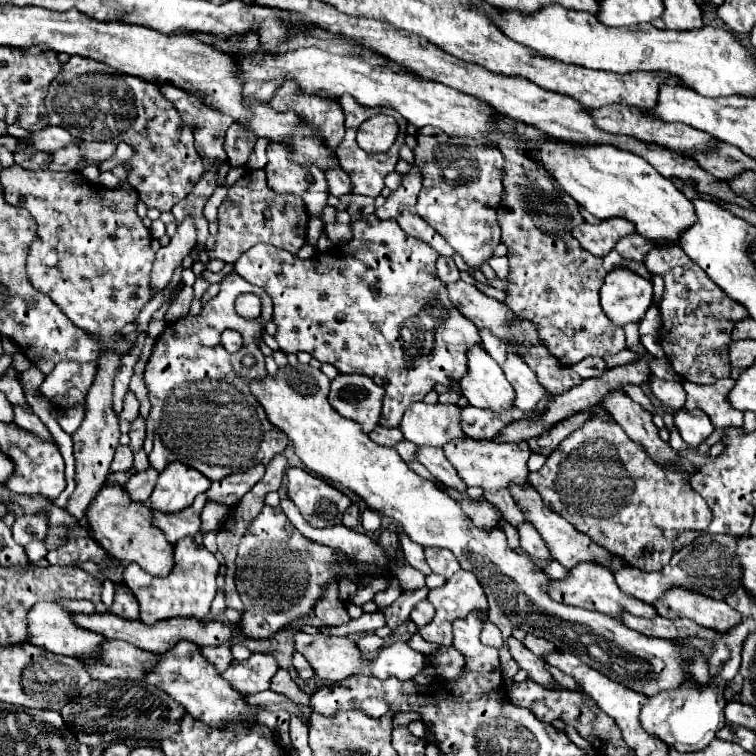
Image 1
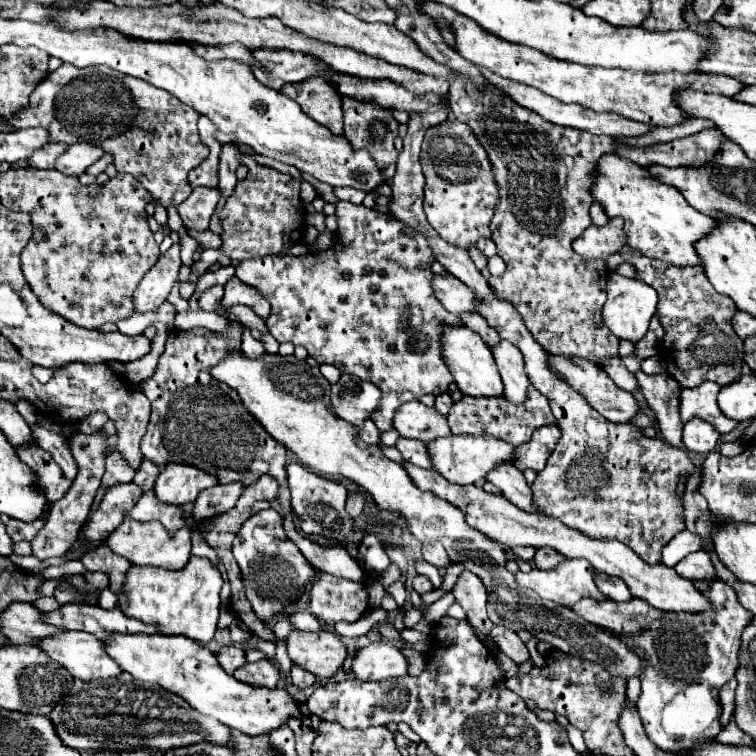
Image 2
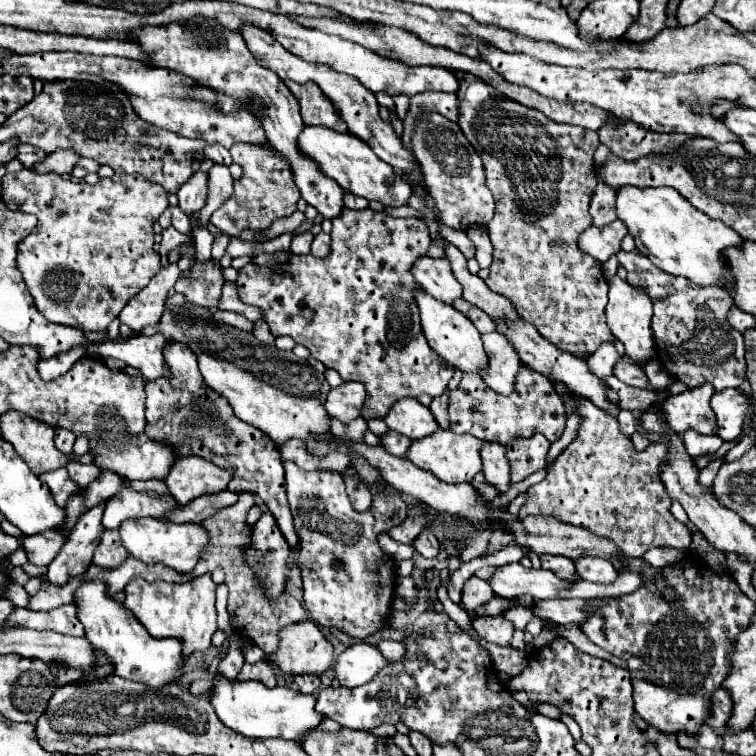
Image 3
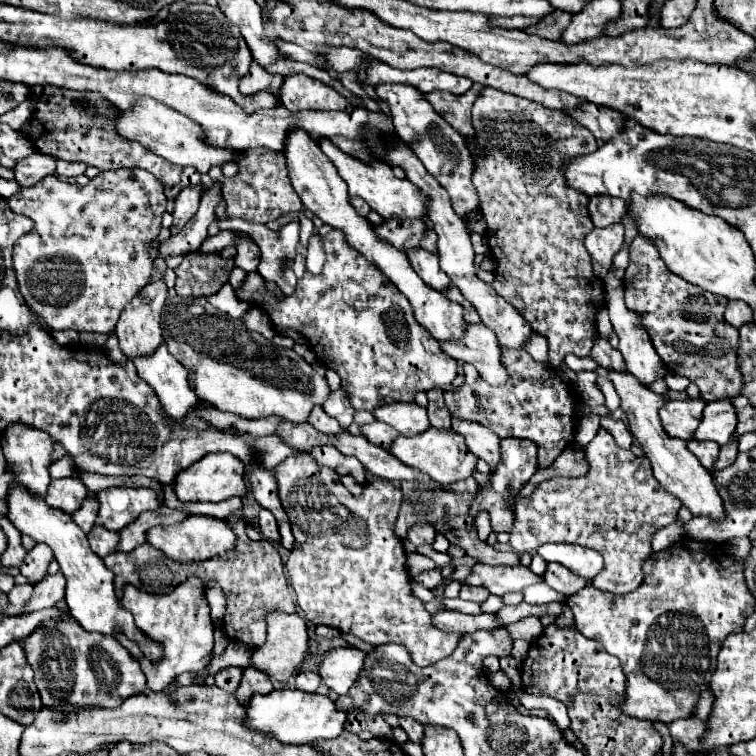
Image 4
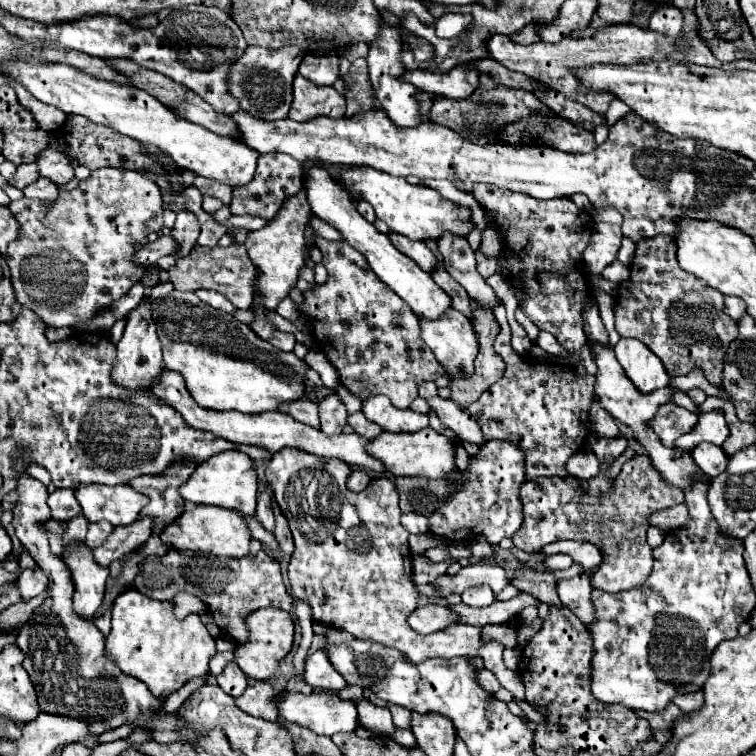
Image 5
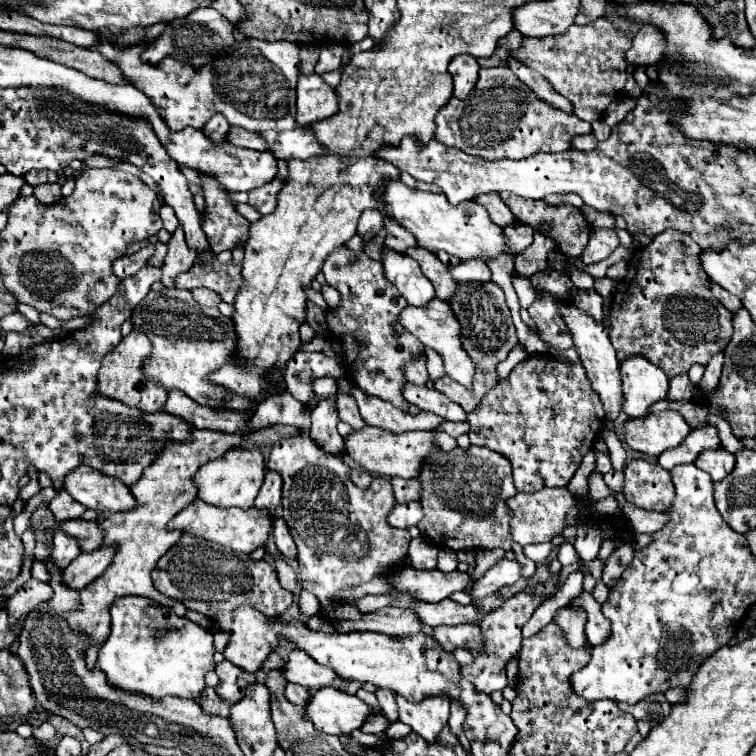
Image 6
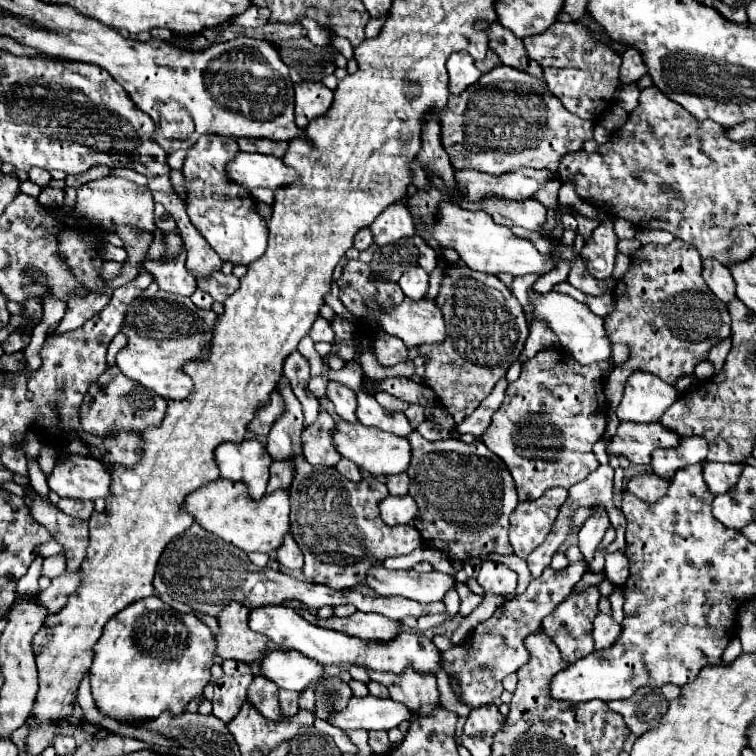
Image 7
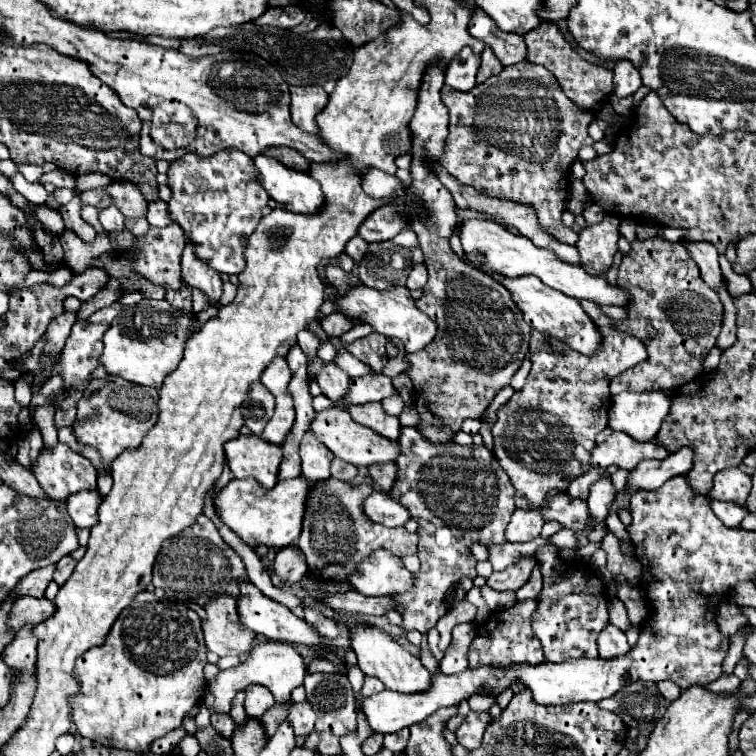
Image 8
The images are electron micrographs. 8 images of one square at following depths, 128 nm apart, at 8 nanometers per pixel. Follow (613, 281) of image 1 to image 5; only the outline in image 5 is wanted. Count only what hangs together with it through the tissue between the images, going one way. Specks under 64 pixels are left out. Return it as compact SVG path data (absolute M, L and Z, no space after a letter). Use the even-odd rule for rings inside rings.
M624 237L617 258L625 265L630 265L636 250L636 244L630 239ZM620 338L614 350L626 376L642 394L654 392L670 384L670 376L666 374L664 364L642 342L634 338Z

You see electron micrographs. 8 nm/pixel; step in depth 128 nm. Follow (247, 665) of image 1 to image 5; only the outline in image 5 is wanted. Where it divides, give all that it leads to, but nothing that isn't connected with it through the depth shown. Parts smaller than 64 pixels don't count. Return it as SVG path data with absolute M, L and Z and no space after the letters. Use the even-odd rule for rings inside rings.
M248 678L248 688L242 696L236 698L236 704L240 710L244 710L250 716L258 716L270 722L276 722L278 712L274 712L274 690L268 682Z

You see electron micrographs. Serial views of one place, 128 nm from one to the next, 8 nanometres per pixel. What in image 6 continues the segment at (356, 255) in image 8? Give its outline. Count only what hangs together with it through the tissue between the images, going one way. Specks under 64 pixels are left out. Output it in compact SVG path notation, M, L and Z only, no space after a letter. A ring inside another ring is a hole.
M364 210L358 220L358 234L364 242L372 240L382 228L382 214L378 210Z

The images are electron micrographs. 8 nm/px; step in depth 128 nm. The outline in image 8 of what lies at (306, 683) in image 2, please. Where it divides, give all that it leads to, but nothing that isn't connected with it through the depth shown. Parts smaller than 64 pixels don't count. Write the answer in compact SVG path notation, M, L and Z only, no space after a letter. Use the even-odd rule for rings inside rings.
M274 706L274 708L266 710L266 712L258 718L258 722L264 726L264 732L268 732L268 740L274 736L278 724L288 716L288 710L290 710L290 706L288 706L288 708L278 708L278 706Z

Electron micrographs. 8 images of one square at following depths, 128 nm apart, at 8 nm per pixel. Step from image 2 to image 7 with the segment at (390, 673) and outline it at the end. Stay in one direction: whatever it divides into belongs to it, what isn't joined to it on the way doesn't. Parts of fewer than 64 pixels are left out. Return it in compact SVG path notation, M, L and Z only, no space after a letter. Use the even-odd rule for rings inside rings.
M272 650L260 662L260 676L272 680L284 690L304 690L322 680L324 666L294 650Z

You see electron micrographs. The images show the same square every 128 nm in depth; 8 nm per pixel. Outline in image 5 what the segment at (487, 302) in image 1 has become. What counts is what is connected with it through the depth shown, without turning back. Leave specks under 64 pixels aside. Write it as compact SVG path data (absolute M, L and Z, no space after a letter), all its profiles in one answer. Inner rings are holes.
M390 232L388 236L390 236L390 242L392 242L400 252L404 252L408 258L412 258L422 270L432 272L432 270L438 266L434 254L428 250L428 246L424 246L424 242L406 240L406 236L398 236L396 232Z

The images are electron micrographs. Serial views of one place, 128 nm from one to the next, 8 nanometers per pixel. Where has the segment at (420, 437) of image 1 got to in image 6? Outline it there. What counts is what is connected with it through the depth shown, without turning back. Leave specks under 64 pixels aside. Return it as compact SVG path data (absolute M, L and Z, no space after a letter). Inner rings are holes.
M352 382L352 396L356 398L360 414L368 426L378 426L394 434L408 430L434 430L444 422L434 412L420 412L412 416L404 410L394 408L390 402L384 402L376 396L366 396L354 382Z

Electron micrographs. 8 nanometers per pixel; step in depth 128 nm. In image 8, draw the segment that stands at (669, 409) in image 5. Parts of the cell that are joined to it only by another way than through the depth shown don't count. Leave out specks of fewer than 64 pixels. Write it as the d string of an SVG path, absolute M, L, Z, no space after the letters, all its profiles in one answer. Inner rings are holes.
M612 432L602 444L594 446L590 466L592 468L608 468L608 466L618 466L624 470L632 470L638 466L640 460L654 458L662 460L666 458L668 452L662 448L656 440L650 442L636 442L624 432Z

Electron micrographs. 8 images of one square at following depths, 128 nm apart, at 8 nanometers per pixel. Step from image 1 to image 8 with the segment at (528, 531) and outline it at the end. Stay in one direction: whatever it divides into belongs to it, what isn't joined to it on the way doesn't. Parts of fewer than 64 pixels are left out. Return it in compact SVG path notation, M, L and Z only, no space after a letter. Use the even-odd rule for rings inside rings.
M608 624L606 630L602 630L602 634L598 636L598 652L600 652L600 658L604 660L612 660L630 652L626 634L620 632L616 626Z

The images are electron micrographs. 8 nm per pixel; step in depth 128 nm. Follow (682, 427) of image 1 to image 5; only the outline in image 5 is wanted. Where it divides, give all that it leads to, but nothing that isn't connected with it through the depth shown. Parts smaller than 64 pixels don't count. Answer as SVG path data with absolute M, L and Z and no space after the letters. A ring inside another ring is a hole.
M698 444L694 450L692 450L692 458L696 462L696 466L706 474L706 476L718 476L720 472L726 470L728 466L728 456L726 452L720 448L720 446L714 446L714 444Z

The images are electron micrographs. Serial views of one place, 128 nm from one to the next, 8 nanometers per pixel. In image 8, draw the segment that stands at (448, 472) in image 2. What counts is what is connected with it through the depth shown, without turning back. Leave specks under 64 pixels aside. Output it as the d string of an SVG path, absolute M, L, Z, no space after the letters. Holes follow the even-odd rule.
M330 406L322 412L318 412L314 416L314 420L310 422L310 432L328 448L332 450L334 456L354 464L354 466L370 466L370 464L382 464L382 462L394 462L398 458L398 444L388 440L388 438L382 438L380 434L376 434L374 430L362 426L362 424L356 424L350 416L348 410L344 408L338 408L338 406Z

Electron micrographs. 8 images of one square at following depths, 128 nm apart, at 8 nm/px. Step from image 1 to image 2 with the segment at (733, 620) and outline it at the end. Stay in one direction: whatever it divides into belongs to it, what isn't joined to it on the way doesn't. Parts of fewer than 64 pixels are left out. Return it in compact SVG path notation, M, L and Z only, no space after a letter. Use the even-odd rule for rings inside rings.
M402 462L402 466L406 466L406 474L414 480L414 484L420 490L432 492L434 496L438 496L438 498L450 502L452 506L460 508L468 526L476 528L478 532L486 534L488 538L492 538L492 540L496 540L496 542L500 542L500 544L504 544L508 548L512 548L512 546L532 546L536 550L538 548L554 548L560 554L564 554L566 558L584 558L598 572L622 578L636 598L646 600L650 606L654 606L658 610L702 612L702 610L710 608L710 602L706 600L706 596L700 594L690 584L690 580L682 578L674 568L668 568L664 564L646 564L634 550L626 548L626 544L622 544L618 540L594 540L594 538L588 538L582 532L562 524L560 520L554 520L554 518L542 516L542 514L524 512L518 506L514 506L512 502L508 502L504 496L488 494L480 486L468 484L466 488L462 488L458 484L446 482L434 470L418 468L418 466L410 464L410 462Z

